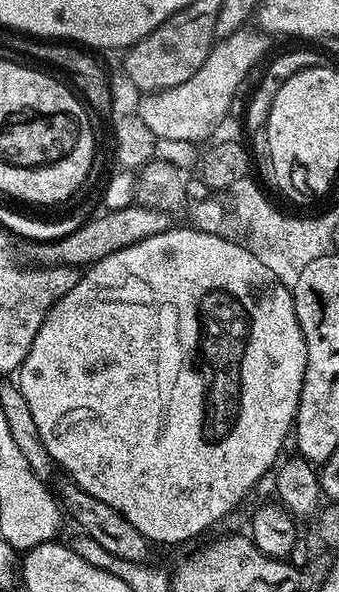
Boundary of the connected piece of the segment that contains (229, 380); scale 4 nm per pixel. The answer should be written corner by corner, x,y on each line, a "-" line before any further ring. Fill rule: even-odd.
170,228
166,232
142,240
138,244
130,244
126,248
122,248
118,252
114,252
110,256
98,260
94,265
87,267
81,273
78,284
74,284
74,288
70,288
70,292
66,292
66,296
62,296
62,300
58,300
49,308
48,314
42,320
42,328
38,328
38,336
34,336
34,344
30,344
30,352
26,352
26,360
18,371
19,388
30,406
38,436
41,438
42,444
46,446
46,451
52,457
53,463
59,469
61,466
64,469
61,471
71,478
76,485
81,486
87,494
94,496
94,500
102,500
102,504
106,504
110,508
114,508
114,512
126,516
126,520
130,520
130,524
134,524
134,528
138,528
138,532
142,532
142,536
152,544
156,544
156,542
188,542
191,538
198,537
203,530
208,530
215,522
222,521
251,492
252,485
268,469
268,473
273,469
274,463
281,457
280,449
283,448
284,441
287,438
289,441
294,430
296,409
300,403
300,393
302,392
306,360
308,359
306,356
306,340
302,336
302,328
298,324
291,289
280,283
268,271
266,264
262,264
262,260
256,260
250,252
239,247
238,244
231,243
230,240
224,239
222,236
207,234
206,231
199,228
191,229
176,230
176,228

